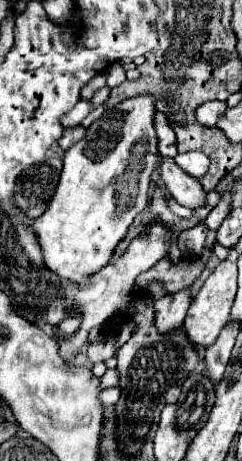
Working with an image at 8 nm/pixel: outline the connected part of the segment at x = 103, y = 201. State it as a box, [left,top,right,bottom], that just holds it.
[32,95,160,287]

